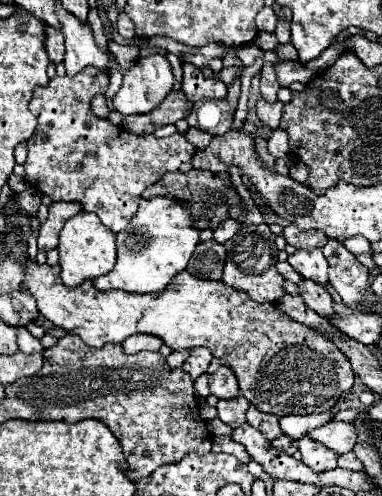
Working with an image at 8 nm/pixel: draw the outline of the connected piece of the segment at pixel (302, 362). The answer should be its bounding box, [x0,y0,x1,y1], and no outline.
[23,256,355,416]

